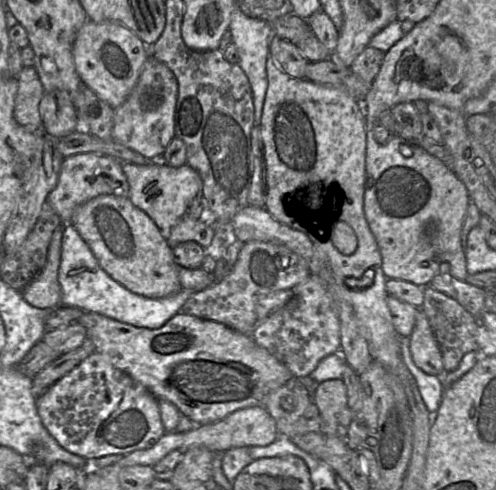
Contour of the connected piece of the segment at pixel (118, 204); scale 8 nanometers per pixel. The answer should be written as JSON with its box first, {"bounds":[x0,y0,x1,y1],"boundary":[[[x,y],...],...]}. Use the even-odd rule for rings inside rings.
{"bounds":[69,195,182,298],"boundary":[[[100,195],[79,206],[69,222],[74,225],[92,250],[100,266],[111,278],[133,293],[147,298],[171,296],[182,289],[179,281],[180,267],[174,260],[173,249],[154,221],[133,205],[128,197]]]}

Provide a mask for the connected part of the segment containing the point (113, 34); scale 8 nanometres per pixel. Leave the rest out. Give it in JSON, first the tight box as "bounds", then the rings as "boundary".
{"bounds":[73,20,153,109],"boundary":[[[87,20],[85,24],[81,27],[81,29],[78,31],[78,34],[76,36],[76,39],[73,44],[73,58],[74,63],[76,67],[76,71],[81,79],[81,81],[88,86],[90,89],[92,89],[100,99],[105,101],[107,104],[109,104],[113,109],[119,107],[122,105],[128,96],[133,91],[134,87],[137,84],[137,81],[140,77],[140,74],[142,72],[143,66],[146,62],[146,60],[149,58],[148,52],[147,52],[147,46],[153,46],[149,44],[145,44],[139,37],[137,37],[132,31],[130,31],[127,27],[125,27],[122,24],[116,23],[116,22],[101,22],[101,23],[95,23],[90,20]]]}

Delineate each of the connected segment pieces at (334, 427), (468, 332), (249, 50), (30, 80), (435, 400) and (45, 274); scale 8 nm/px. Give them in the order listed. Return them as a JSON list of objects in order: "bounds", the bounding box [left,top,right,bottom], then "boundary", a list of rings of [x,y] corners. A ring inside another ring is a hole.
[{"bounds":[313,379,354,437],"boundary":[[[342,379],[317,384],[313,402],[322,419],[321,433],[344,437],[354,413],[348,407],[347,386]]]},{"bounds":[421,286,479,372],"boundary":[[[431,286],[424,289],[424,301],[421,310],[427,316],[435,339],[440,348],[445,372],[454,371],[464,355],[479,351],[477,343],[478,325],[476,318],[470,315],[456,300],[436,291]]]},{"bounds":[229,5,273,125],"boundary":[[[236,5],[231,16],[229,31],[232,36],[232,43],[235,44],[238,51],[238,65],[247,76],[254,103],[254,120],[259,125],[262,119],[263,106],[268,87],[266,61],[269,56],[269,42],[273,35],[271,24],[268,21],[254,19],[246,16]]]},{"bounds":[14,66,45,131],"boundary":[[[34,66],[23,67],[14,103],[14,118],[20,126],[29,131],[43,131],[40,102],[45,92]]]},{"bounds":[400,337,443,411],"boundary":[[[400,337],[400,356],[415,379],[420,396],[429,411],[438,411],[443,396],[441,377],[426,374],[416,366],[410,351],[410,338]]]},{"bounds":[22,226,63,308],"boundary":[[[63,226],[58,227],[52,235],[44,268],[22,291],[23,298],[36,308],[61,306],[58,271],[61,261]]]}]

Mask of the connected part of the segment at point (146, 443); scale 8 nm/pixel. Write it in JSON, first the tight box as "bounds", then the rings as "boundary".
{"bounds":[36,352,166,461],"boundary":[[[98,352],[37,396],[36,408],[44,427],[59,445],[87,461],[148,449],[166,433],[158,399]]]}

